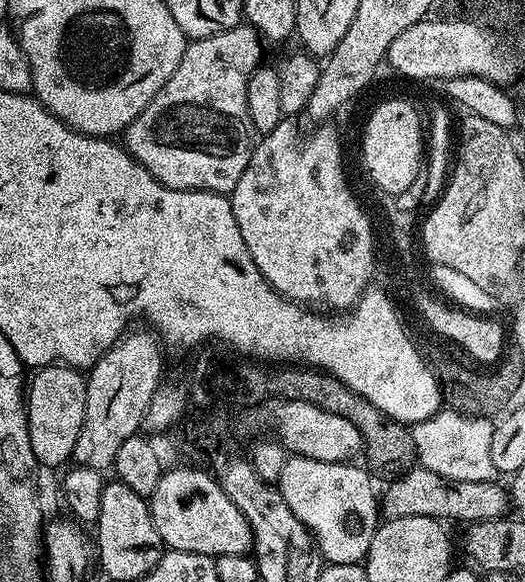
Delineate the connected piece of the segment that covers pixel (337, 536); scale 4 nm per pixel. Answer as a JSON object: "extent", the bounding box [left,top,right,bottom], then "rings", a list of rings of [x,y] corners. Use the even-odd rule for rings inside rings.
{"extent":[278,456,378,565],"rings":[[[289,456],[282,467],[282,473],[278,482],[280,493],[288,501],[290,511],[298,515],[298,519],[316,540],[316,548],[319,549],[321,558],[333,565],[355,565],[363,562],[370,551],[370,543],[374,539],[378,528],[378,493],[372,490],[373,478],[367,468],[359,469],[356,463],[335,461],[326,463],[309,457]]]}

